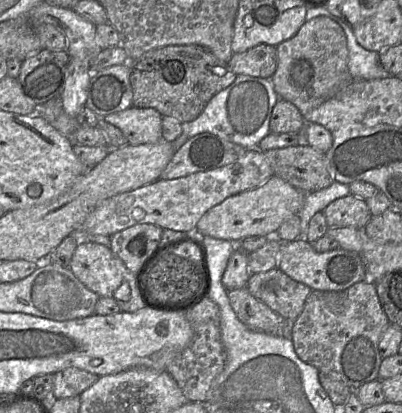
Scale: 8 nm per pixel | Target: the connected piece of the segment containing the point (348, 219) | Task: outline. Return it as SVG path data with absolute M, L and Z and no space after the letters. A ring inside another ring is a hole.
M352 194L331 202L323 214L329 228L350 227L361 231L372 216L365 200Z

